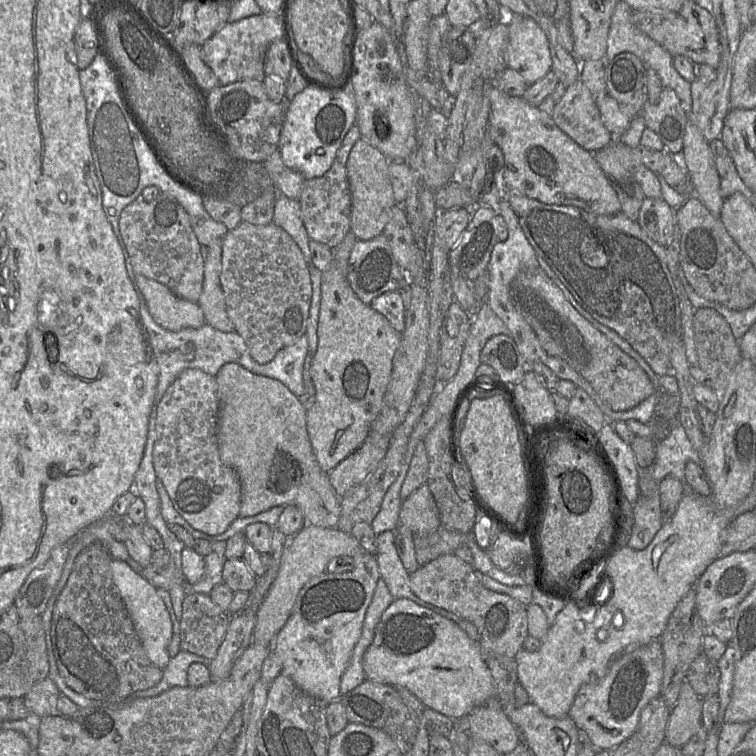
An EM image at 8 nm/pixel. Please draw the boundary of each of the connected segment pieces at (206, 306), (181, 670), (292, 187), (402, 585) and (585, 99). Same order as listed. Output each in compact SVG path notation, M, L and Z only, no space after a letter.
M215 238L207 246L203 289L197 303L203 311L206 324L223 332L234 332L234 325L227 314L220 283L222 243L222 238Z
M180 649L178 654L170 659L167 666L162 670L162 678L156 686L133 693L126 699L126 702L139 698L155 697L172 687L187 687L187 671L189 666L193 663L207 664L207 662L208 660L201 656Z
M279 149L275 150L263 165L268 172L273 187L285 196L299 200L304 177L301 173L291 170L282 161Z
M384 531L377 535L375 554L380 577L386 583L393 598L407 598L418 605L431 609L431 604L420 599L410 588L409 574L403 566L395 545L393 531Z
M581 79L567 88L555 104L551 118L565 134L591 153L614 141L603 124L594 97Z

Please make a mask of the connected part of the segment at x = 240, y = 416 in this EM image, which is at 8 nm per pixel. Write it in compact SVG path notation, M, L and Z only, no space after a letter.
M238 363L224 364L215 376L219 393L217 440L221 460L236 470L241 483L240 517L255 516L276 506L296 506L305 524L336 528L340 497L335 493L329 473L325 473L313 453L306 428L306 410L280 381L256 375Z

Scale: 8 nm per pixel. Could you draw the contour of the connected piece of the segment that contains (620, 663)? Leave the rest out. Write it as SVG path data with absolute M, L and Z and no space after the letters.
M659 642L641 646L617 659L605 676L583 685L575 696L569 716L589 737L597 751L613 749L637 730L643 708L660 695L664 652Z

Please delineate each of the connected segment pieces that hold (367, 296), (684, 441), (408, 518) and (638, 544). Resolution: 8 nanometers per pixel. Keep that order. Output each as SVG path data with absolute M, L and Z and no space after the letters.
M381 234L371 240L355 242L349 256L347 280L356 296L363 303L370 304L382 293L397 290L405 281L405 271L396 262L388 240Z
M680 424L672 427L671 432L661 442L656 443L656 458L651 473L657 482L672 476L687 483L685 466L687 462L699 460L684 428Z
M427 483L422 484L403 501L399 523L406 526L414 537L427 536L439 528L439 511Z
M639 494L633 506L634 523L628 547L641 551L646 549L663 526L659 494L645 497Z

